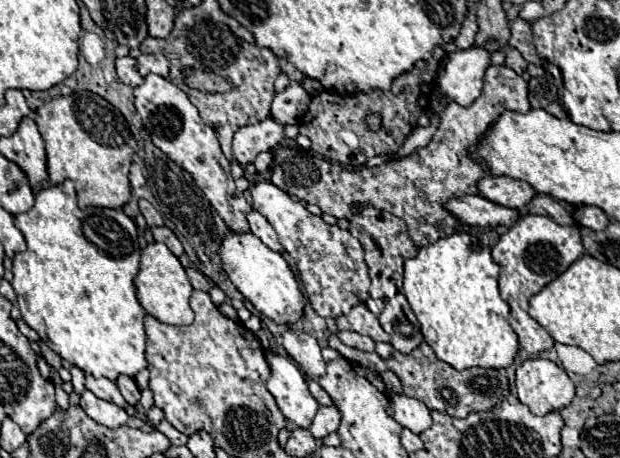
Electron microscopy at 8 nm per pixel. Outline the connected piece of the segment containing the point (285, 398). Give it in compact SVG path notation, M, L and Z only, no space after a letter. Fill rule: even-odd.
M270 348L264 354L270 366L270 376L266 380L268 392L290 422L308 428L318 410L318 402L310 396L300 368L288 356L280 356Z

